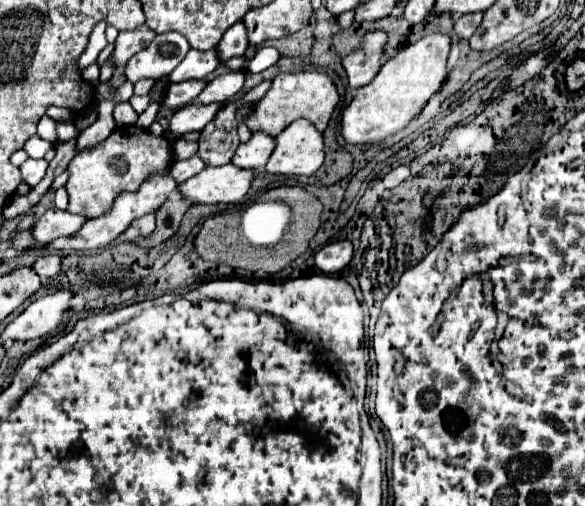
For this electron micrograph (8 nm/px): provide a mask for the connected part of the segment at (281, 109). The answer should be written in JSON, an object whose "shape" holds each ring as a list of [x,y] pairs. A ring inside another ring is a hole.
{"shape":[[[289,72],[289,74],[277,74],[273,78],[273,84],[269,88],[269,92],[253,104],[253,112],[249,116],[245,116],[245,126],[257,134],[269,134],[269,136],[277,136],[285,126],[289,126],[293,120],[297,118],[307,118],[309,122],[313,122],[313,126],[323,132],[335,106],[339,102],[339,94],[335,84],[331,82],[331,78],[323,72]]]}

